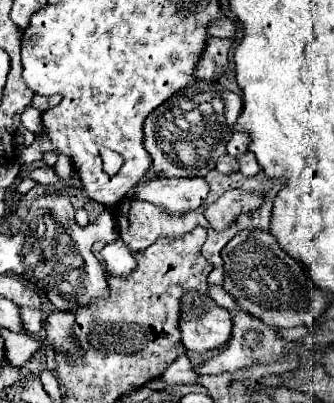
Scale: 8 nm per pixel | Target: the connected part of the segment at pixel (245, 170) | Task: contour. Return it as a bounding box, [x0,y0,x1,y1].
[238,150,260,176]

